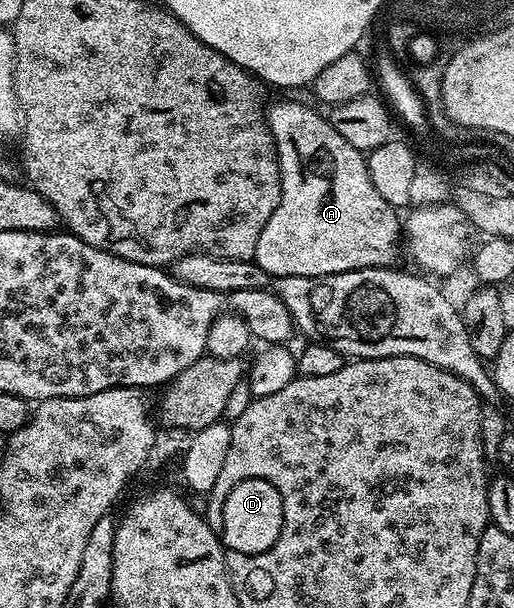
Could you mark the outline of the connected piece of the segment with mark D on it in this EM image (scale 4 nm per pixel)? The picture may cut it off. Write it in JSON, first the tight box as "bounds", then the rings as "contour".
{"bounds":[217,477,284,556],"contour":[[[242,477],[237,480],[218,512],[217,528],[221,533],[221,542],[234,555],[255,556],[271,549],[284,524],[281,494],[278,494],[272,483],[265,482],[264,479]]]}

